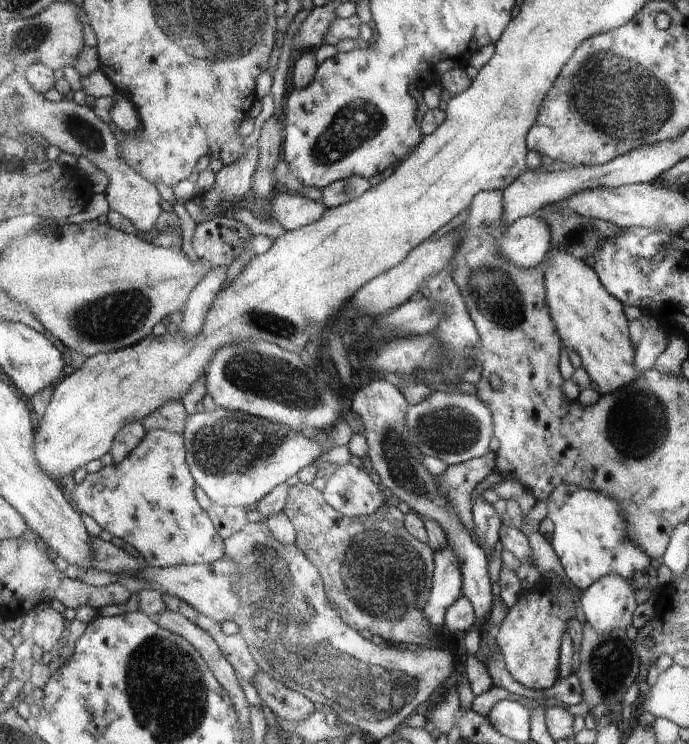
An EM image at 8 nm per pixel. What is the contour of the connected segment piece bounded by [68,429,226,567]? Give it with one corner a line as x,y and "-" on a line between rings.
149,430
144,442
127,460
116,464
117,470
106,476
105,482
98,480
98,474
90,474
76,484
72,492
68,492
80,513
91,516
103,530
134,546
150,566
210,565
226,555
224,539
219,536
216,525
210,522
208,514
198,506
194,498
195,480
192,480
191,470
188,470
189,465
184,460
184,442
185,437
180,432

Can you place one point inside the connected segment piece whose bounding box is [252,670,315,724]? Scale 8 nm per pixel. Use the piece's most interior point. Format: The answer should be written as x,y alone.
289,706

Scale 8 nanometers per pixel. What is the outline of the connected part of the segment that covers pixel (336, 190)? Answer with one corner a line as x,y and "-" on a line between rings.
353,175
348,179
335,181
322,189
322,202
327,208
336,207
351,199
360,198
370,188
368,179

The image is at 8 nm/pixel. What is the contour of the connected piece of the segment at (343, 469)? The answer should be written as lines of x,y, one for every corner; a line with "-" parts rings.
350,462
337,467
323,490
326,503
346,517
375,515
382,504
382,494
372,482
368,470

